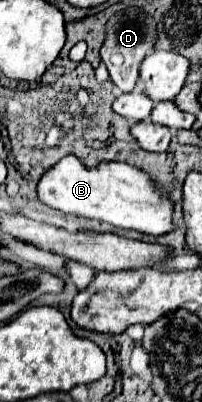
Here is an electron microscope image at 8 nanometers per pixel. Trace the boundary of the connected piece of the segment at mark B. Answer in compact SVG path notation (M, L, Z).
M64 156L42 176L38 196L42 204L62 210L64 214L102 220L118 228L130 228L150 236L162 236L174 230L174 200L158 188L150 174L124 162L106 162L100 164L100 168L86 168L76 156Z

